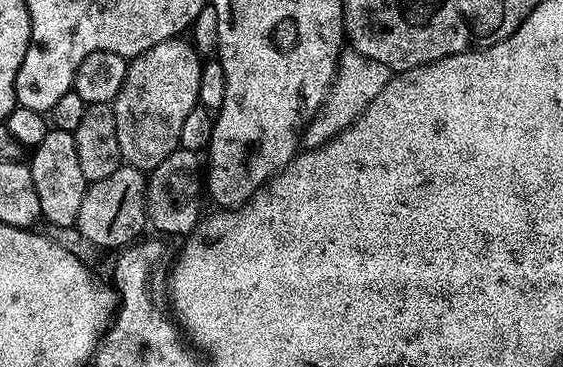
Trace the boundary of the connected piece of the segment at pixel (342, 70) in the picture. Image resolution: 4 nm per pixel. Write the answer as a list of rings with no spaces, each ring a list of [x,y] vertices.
[[[346,49],[337,60],[337,76],[329,88],[329,95],[325,97],[324,104],[305,127],[304,149],[317,150],[326,142],[330,142],[336,134],[344,132],[369,107],[375,100],[375,96],[379,96],[379,92],[383,92],[390,77],[391,71],[383,64],[379,64],[379,60],[371,60],[358,50]]]

